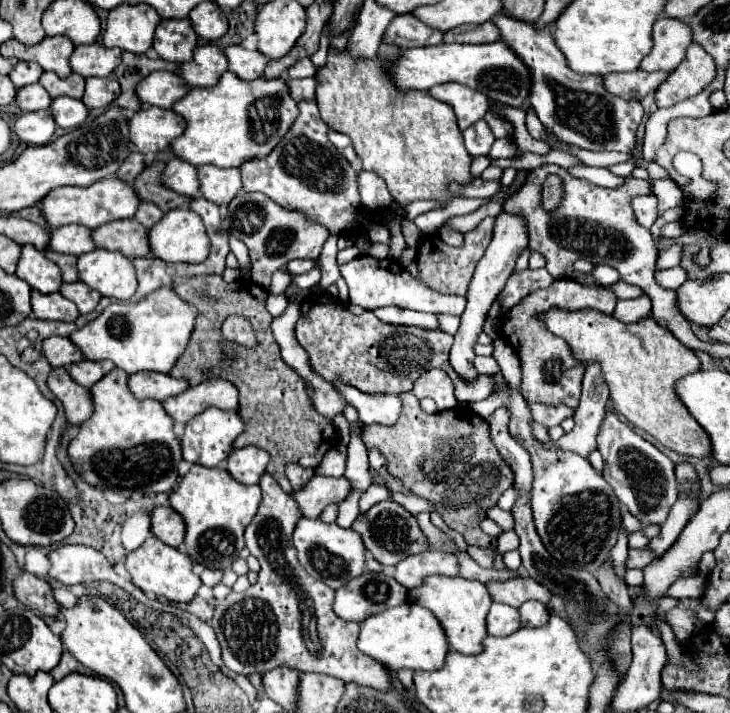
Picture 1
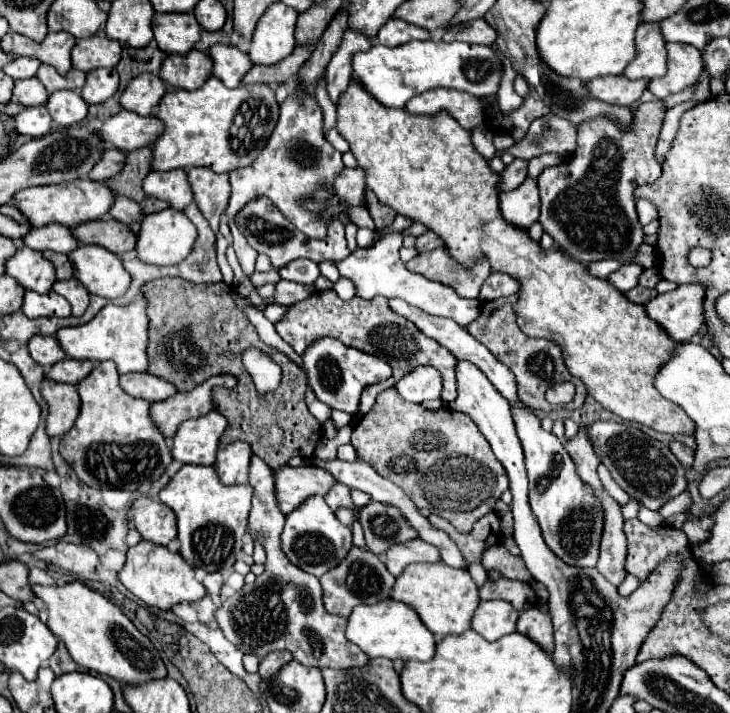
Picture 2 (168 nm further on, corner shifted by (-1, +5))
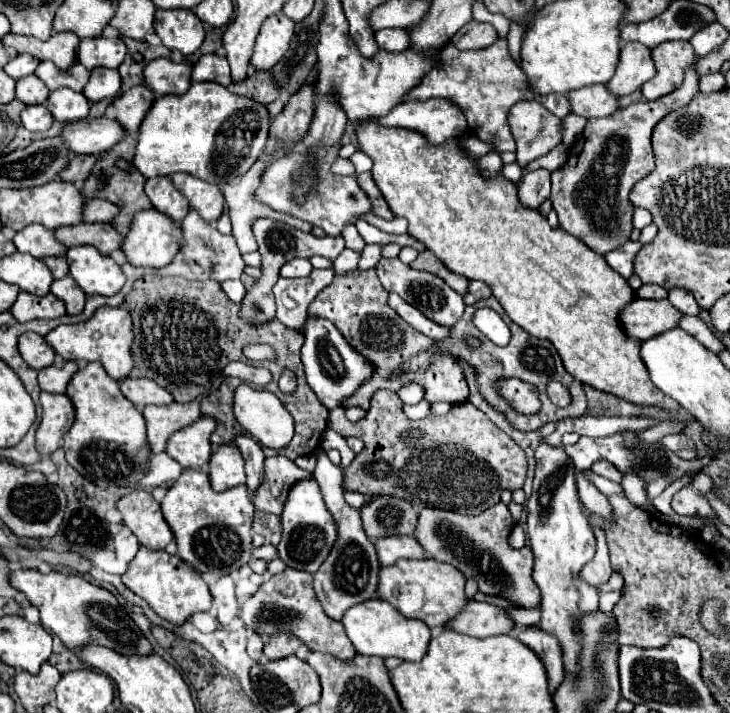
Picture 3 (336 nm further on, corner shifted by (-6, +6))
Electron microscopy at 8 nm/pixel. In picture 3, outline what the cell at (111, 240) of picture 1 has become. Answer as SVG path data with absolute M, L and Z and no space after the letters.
M74 224L74 226L62 226L54 230L54 238L58 238L66 248L90 244L100 254L108 256L110 252L118 250L122 246L122 236L110 228L110 224Z

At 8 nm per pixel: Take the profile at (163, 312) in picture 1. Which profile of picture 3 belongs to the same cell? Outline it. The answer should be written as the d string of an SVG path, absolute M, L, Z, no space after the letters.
M102 306L98 308L92 318L80 324L70 326L58 326L52 332L44 336L46 344L54 348L56 354L60 354L64 360L74 362L100 362L110 378L120 380L132 370L132 356L130 356L130 344L132 344L132 320L124 306L110 308Z

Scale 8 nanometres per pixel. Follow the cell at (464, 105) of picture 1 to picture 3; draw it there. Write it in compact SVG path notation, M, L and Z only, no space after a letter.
M414 100L396 104L386 116L378 118L378 124L420 132L434 146L468 132L464 114L448 100Z

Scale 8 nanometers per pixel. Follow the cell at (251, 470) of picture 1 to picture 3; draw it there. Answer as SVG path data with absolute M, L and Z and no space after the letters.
M234 444L218 446L212 452L208 476L210 476L210 484L214 492L224 492L228 488L234 488L246 482L244 460Z

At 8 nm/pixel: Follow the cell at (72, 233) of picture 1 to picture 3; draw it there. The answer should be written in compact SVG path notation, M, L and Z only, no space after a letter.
M30 224L30 226L22 228L20 232L16 232L12 242L14 242L18 252L32 254L38 260L42 260L46 256L58 256L58 254L66 252L66 246L62 246L54 238L54 232L40 226L40 224Z

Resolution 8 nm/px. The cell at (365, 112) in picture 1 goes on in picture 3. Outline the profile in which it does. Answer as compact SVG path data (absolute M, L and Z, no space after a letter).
M368 120L368 122L362 122L356 130L356 136L358 136L358 146L362 152L366 152L372 160L374 160L374 168L372 168L372 176L374 176L374 182L376 186L380 188L380 192L384 194L390 210L394 212L394 216L400 216L400 218L406 218L408 220L408 234L414 236L418 242L422 242L434 256L438 256L438 260L454 274L462 274L464 278L468 280L482 280L486 282L490 288L492 288L492 296L500 302L500 306L506 310L506 314L510 316L510 320L514 324L518 324L520 328L524 328L528 334L536 336L536 338L548 338L554 348L558 350L562 362L564 362L564 368L576 378L580 380L582 384L590 384L602 392L610 392L614 396L620 396L628 402L634 402L634 404L652 404L652 406L662 406L666 410L678 410L678 404L674 398L666 396L664 392L660 392L652 380L650 380L650 374L646 372L646 366L640 358L640 340L630 340L624 336L622 328L620 328L620 322L618 322L618 316L624 308L624 304L628 304L630 300L634 300L634 290L630 290L628 282L616 274L602 256L598 256L596 252L590 252L590 248L586 248L586 244L582 244L578 238L570 236L568 232L564 232L562 228L552 228L548 224L548 220L534 208L524 208L518 200L518 188L516 184L512 184L510 180L506 180L504 176L498 176L498 178L492 178L492 180L484 180L478 172L478 166L476 160L464 156L464 152L458 148L458 142L456 140L446 140L444 144L440 146L432 146L428 144L428 140L424 136L420 136L418 132L412 132L412 130L404 130L404 128L382 128L376 120Z

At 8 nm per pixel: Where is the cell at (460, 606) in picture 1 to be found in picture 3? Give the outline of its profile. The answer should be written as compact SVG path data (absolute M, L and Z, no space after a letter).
M396 560L390 566L380 566L378 572L378 596L390 602L402 616L422 620L432 632L442 632L448 620L468 602L464 596L466 578L450 564L424 560Z

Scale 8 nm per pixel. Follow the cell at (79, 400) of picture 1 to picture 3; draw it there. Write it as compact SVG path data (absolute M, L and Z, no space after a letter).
M40 394L42 418L36 430L36 448L40 454L52 454L60 444L64 432L74 422L74 406L64 394Z

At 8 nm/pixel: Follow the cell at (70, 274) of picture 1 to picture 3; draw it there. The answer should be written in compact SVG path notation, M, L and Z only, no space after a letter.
M48 256L44 258L44 262L48 264L50 272L54 278L64 278L68 274L68 262L66 262L66 256Z

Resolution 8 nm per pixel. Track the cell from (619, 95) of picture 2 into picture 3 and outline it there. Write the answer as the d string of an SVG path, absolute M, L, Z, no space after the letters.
M594 84L568 92L568 100L570 100L570 112L582 118L602 118L618 110L616 104L618 98L608 94L604 84Z

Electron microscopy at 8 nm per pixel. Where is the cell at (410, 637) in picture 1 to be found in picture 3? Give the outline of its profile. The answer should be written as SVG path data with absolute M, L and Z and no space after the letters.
M370 598L362 604L356 604L346 610L346 614L340 620L344 624L346 636L354 644L358 654L366 656L380 656L380 658L400 658L400 660L410 660L418 662L424 658L430 642L430 628L422 624L420 620L410 620L404 618L400 612L396 612L390 602L382 598Z

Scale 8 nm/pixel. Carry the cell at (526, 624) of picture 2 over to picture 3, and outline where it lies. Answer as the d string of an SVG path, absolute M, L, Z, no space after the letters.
M524 628L518 632L518 640L530 650L540 656L546 674L548 674L548 690L554 694L564 680L564 666L562 666L562 650L558 640L552 634L542 632L540 628Z

